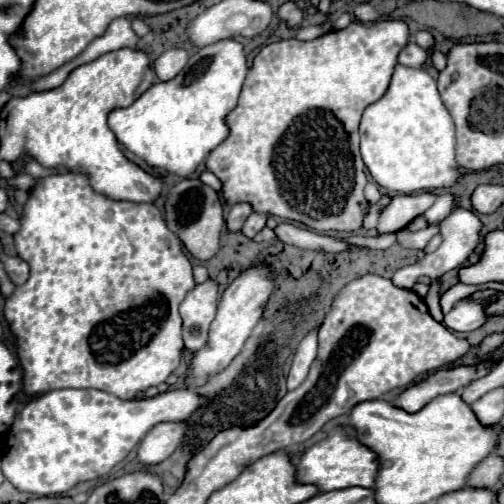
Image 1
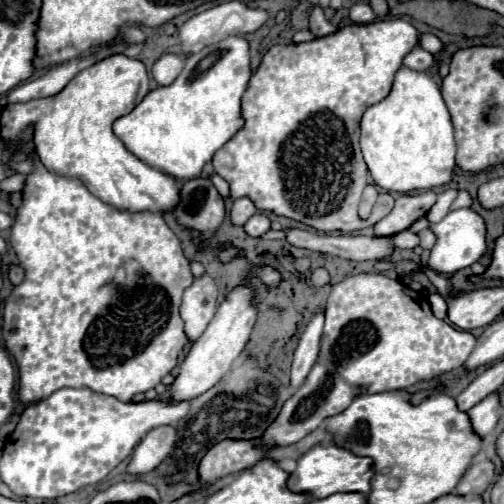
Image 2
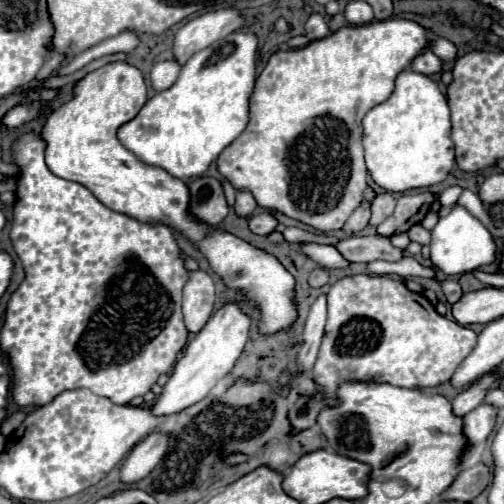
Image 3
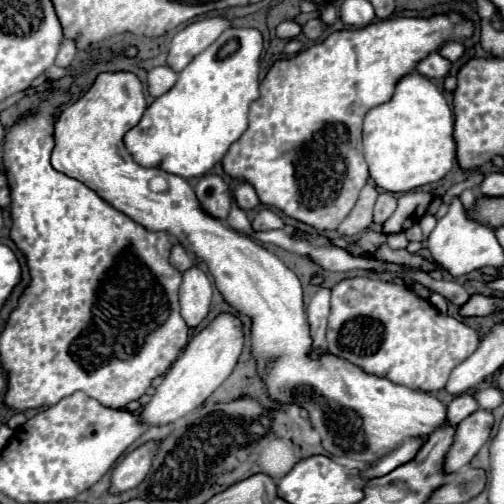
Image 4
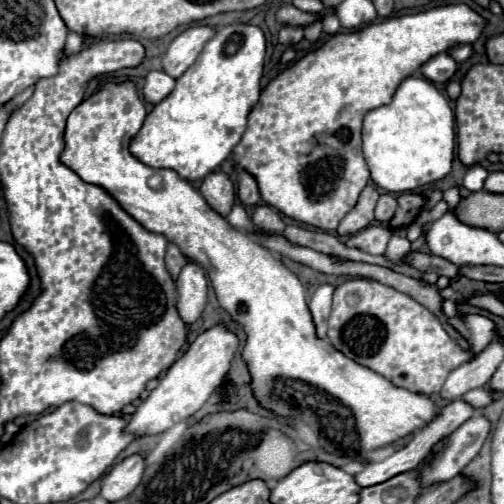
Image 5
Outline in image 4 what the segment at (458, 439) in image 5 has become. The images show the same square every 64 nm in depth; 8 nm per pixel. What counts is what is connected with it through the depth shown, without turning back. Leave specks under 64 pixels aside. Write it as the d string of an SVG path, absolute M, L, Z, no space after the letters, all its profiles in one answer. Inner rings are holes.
M480 408L472 412L472 416L464 418L458 424L454 444L444 462L446 472L456 472L464 464L468 464L476 456L476 452L484 446L484 442L490 438L492 426L494 426L494 416L490 410Z

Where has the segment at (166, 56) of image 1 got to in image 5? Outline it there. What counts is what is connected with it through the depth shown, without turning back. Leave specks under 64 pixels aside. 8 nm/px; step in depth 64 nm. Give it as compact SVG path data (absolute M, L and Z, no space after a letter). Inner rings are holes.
M152 70L146 76L146 84L144 84L144 98L152 104L158 104L162 98L166 98L172 88L174 88L174 78L168 76L164 70Z

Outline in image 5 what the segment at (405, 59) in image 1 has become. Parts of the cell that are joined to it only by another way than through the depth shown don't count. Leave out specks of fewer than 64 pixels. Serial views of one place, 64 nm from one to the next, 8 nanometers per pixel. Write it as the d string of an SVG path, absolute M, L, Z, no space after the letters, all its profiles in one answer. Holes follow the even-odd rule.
M442 52L430 58L426 64L422 64L420 72L430 80L430 82L448 82L452 74L456 72L456 62L450 58L450 54Z

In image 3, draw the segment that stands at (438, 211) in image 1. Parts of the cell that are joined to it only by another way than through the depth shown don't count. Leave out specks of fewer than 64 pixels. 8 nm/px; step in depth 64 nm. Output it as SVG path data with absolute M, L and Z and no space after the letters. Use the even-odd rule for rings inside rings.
M454 185L448 187L443 192L441 192L438 195L438 200L440 202L441 207L443 208L443 207L453 206L460 197L462 190L463 189L460 186Z

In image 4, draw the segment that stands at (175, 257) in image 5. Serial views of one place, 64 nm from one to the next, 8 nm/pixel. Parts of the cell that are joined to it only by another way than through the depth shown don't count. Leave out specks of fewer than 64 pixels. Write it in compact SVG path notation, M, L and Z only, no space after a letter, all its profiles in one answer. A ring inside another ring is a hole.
M174 242L174 248L172 248L172 256L170 256L170 260L172 260L172 264L174 264L180 272L186 272L188 268L194 266L192 256L190 256L190 254L186 252L186 248L184 248L182 244L178 244L178 242Z

